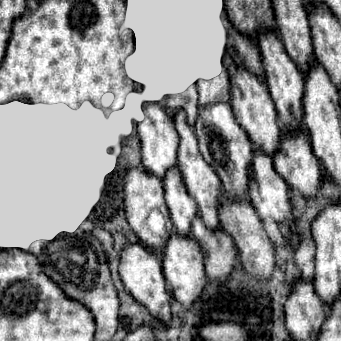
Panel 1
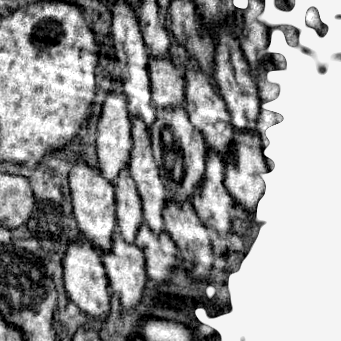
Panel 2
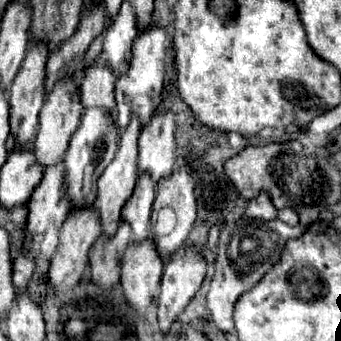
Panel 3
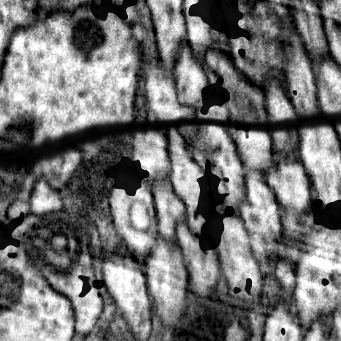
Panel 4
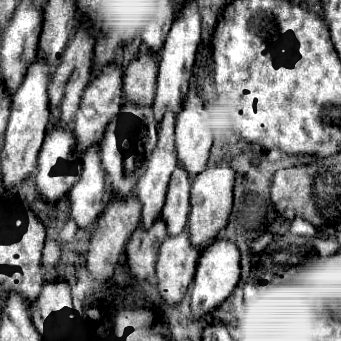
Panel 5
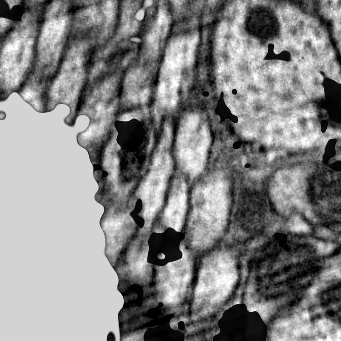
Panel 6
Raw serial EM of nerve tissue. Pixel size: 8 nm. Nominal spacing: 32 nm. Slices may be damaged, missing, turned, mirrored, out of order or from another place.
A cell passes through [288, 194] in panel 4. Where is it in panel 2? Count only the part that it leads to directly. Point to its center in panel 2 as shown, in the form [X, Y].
[247, 181]

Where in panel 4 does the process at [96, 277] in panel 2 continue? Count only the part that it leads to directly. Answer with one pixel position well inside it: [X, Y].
[126, 283]

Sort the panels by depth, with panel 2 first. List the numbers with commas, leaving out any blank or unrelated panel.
2, 5, 6, 1, 3, 4

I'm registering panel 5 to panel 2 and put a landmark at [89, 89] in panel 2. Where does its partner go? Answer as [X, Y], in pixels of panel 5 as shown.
[221, 79]

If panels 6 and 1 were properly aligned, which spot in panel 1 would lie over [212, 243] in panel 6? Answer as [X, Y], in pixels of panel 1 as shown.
[142, 233]

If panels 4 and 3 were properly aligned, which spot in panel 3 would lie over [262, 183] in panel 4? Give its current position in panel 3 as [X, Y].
[44, 183]

